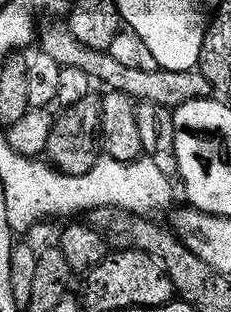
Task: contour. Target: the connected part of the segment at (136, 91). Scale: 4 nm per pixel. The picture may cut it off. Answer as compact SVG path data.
M62 22L52 25L51 28L44 29L43 27L41 29L40 50L44 54L50 55L62 69L84 70L84 74L88 74L88 78L95 85L103 84L103 89L128 94L138 104L155 104L173 110L185 104L205 101L209 97L206 95L211 95L212 92L208 78L204 78L201 71L155 70L150 66L141 68L124 66L122 63L116 62L116 58L112 58L109 51L90 50L88 46L78 42L67 25Z

